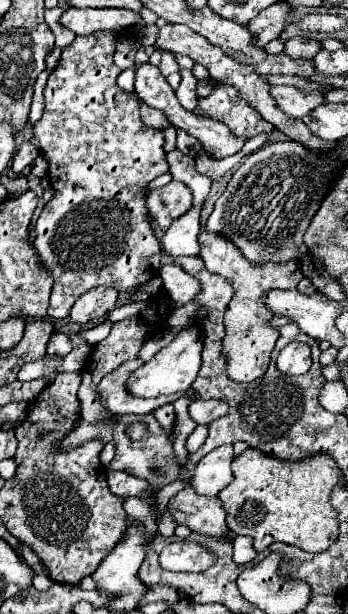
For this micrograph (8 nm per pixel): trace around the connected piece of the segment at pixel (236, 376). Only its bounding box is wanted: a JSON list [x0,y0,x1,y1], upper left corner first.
[200,231,304,381]

